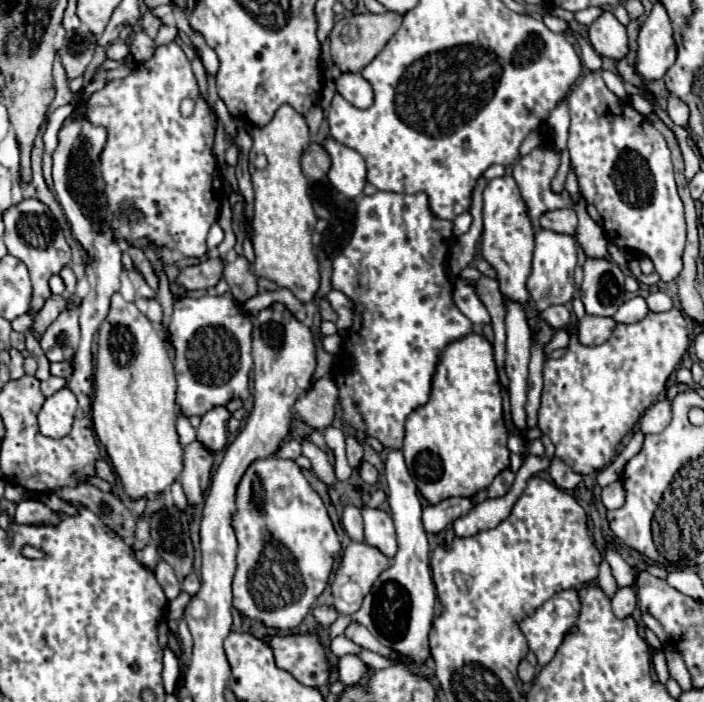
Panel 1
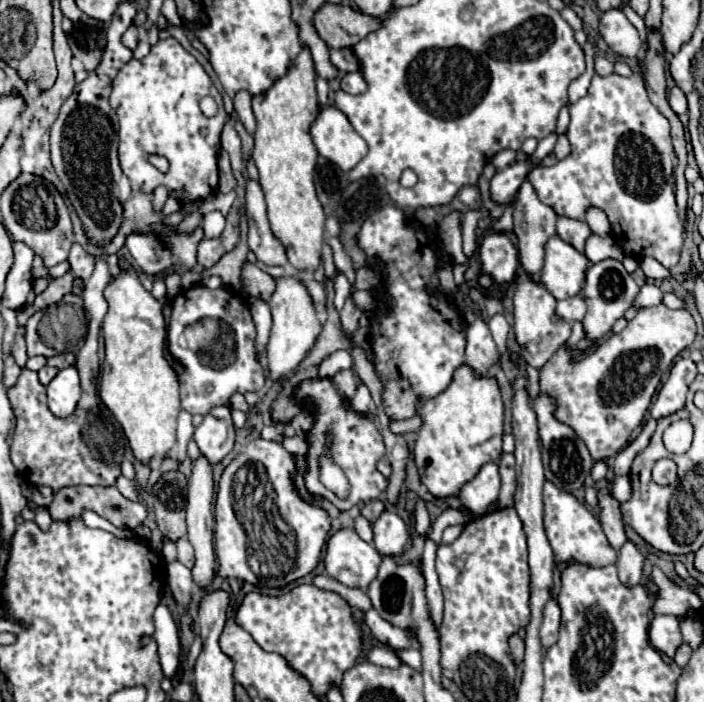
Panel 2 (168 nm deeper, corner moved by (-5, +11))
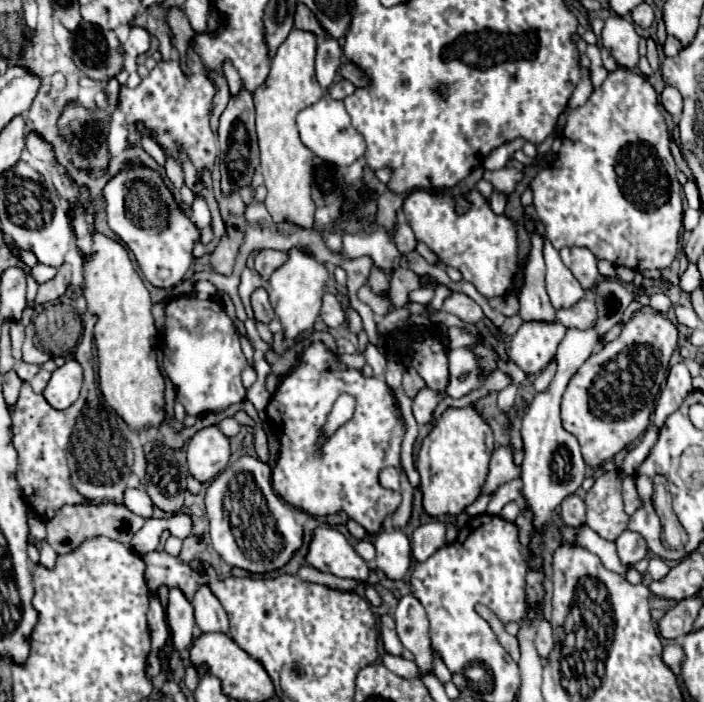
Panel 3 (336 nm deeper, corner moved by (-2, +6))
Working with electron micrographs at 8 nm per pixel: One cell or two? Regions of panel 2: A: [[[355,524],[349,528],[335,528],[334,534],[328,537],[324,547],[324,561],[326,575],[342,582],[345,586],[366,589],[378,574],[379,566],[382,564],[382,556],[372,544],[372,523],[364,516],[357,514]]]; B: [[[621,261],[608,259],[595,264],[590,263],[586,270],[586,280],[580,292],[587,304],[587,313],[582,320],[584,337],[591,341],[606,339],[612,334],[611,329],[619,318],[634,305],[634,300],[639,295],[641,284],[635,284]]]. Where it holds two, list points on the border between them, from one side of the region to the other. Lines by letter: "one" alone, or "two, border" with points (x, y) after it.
A: two, border (352, 525), (354, 531), (362, 539), (371, 543)
B: one

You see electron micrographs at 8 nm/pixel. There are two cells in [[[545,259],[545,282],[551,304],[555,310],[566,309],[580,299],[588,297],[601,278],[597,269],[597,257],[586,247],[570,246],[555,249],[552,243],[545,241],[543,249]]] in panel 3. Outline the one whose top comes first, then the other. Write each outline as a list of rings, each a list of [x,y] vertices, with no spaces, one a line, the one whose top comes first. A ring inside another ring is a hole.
[[[545,241],[543,257],[546,291],[555,310],[566,309],[578,303],[580,299],[588,297],[589,292],[582,288],[580,281],[562,262],[559,250],[549,241]]]
[[[570,246],[559,249],[562,262],[574,277],[580,281],[582,288],[588,292],[592,292],[593,287],[601,278],[597,269],[597,257],[591,253],[586,247]]]

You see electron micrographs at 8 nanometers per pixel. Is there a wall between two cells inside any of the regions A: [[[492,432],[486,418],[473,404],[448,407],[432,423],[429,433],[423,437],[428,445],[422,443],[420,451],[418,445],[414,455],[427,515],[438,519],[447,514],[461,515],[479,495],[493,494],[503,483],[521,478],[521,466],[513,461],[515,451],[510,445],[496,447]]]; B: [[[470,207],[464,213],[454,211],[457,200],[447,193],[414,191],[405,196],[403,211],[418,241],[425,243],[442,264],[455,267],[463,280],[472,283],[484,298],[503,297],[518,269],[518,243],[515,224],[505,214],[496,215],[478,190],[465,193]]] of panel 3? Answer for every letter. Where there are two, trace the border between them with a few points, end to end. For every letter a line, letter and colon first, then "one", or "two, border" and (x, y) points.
A: two, border (496, 447), (489, 458), (487, 473), (481, 484), (481, 493)
B: one

